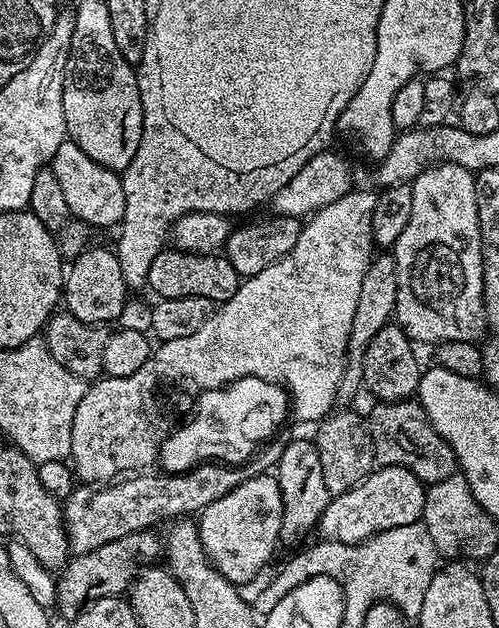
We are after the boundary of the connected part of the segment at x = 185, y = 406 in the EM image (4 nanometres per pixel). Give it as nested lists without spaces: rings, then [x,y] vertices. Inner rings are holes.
[[[352,189],[347,192],[345,197],[333,201],[333,205],[325,205],[303,223],[301,237],[297,237],[297,245],[293,245],[293,249],[289,253],[285,253],[285,257],[281,257],[281,261],[269,265],[269,269],[261,269],[261,273],[246,276],[237,289],[237,293],[229,300],[225,300],[224,303],[218,304],[214,308],[214,314],[211,314],[195,333],[191,333],[187,337],[180,337],[177,340],[171,340],[168,343],[160,342],[152,350],[150,357],[145,361],[145,365],[142,365],[141,369],[138,369],[137,373],[133,373],[132,376],[103,377],[92,382],[88,386],[87,392],[81,397],[81,405],[77,405],[77,413],[73,416],[73,437],[71,438],[69,459],[73,464],[76,476],[87,485],[106,485],[126,476],[128,473],[139,473],[150,468],[147,466],[158,460],[159,447],[166,441],[168,435],[176,426],[175,418],[183,414],[183,416],[186,416],[195,406],[196,399],[203,391],[226,387],[226,385],[237,381],[239,378],[245,378],[247,375],[255,375],[265,381],[279,383],[290,396],[290,410],[297,418],[304,419],[307,423],[313,422],[312,424],[326,419],[336,406],[339,382],[343,376],[343,366],[347,364],[349,329],[353,325],[353,313],[357,309],[357,297],[361,293],[361,277],[365,277],[365,269],[371,264],[373,258],[371,214],[375,208],[375,196],[376,192],[374,190],[358,191],[358,189]]]

